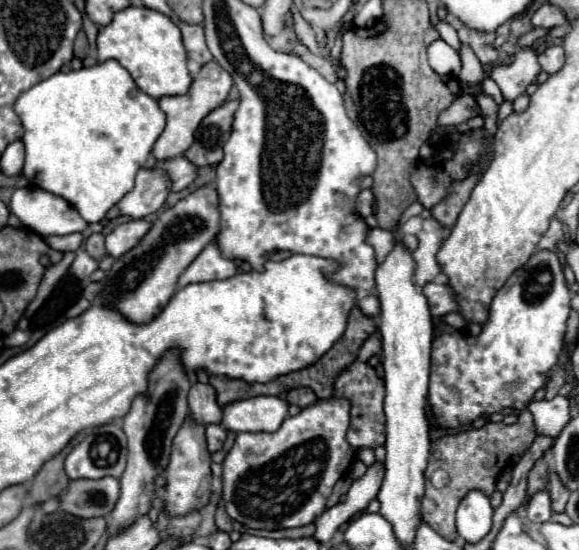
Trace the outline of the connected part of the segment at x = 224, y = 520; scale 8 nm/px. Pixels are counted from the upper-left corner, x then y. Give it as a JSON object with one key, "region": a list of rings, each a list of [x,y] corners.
{"region":[[[222,501],[218,503],[218,509],[216,509],[216,527],[218,527],[220,531],[226,531],[226,533],[232,531],[232,519],[226,515]]]}

